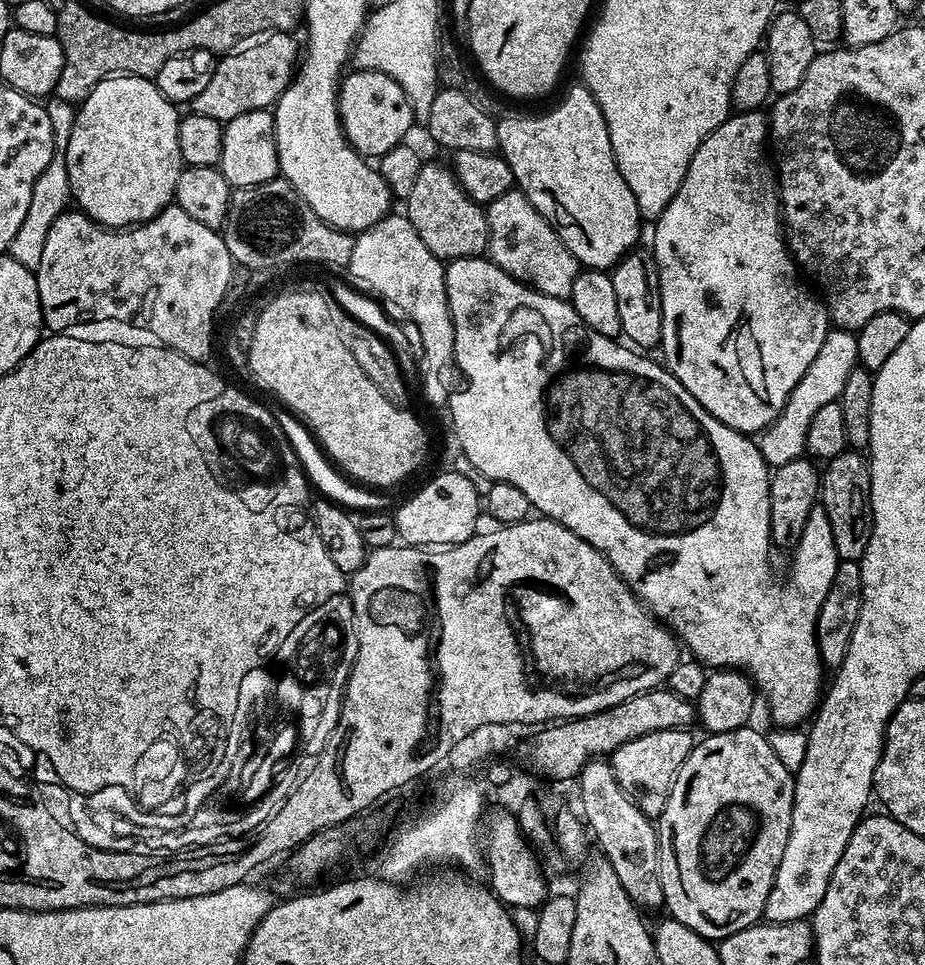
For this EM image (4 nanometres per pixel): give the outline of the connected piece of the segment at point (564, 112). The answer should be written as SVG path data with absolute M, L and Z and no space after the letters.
M577 86L564 96L557 108L541 116L508 116L497 123L498 152L510 166L516 179L515 187L530 198L530 202L550 222L558 238L574 254L577 264L585 269L611 270L623 256L637 247L642 217L626 178L618 170L614 150L610 146L610 134L606 126L604 108L596 101L597 93L591 88Z

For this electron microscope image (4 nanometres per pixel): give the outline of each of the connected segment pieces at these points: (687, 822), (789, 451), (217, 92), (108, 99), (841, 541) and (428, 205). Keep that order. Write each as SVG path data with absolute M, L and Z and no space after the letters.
M745 726L740 729L730 730L728 733L714 733L705 735L705 740L701 742L693 743L692 752L686 758L686 762L680 767L680 773L677 774L676 780L672 784L672 789L668 795L668 801L666 806L662 810L662 814L658 817L658 827L656 829L656 841L661 846L660 849L660 881L662 882L662 894L664 895L664 908L669 912L671 919L682 922L682 926L690 926L690 930L694 930L699 934L699 936L705 936L708 940L713 942L719 942L725 940L730 934L734 934L738 930L746 930L752 924L761 923L762 917L764 916L764 907L766 902L770 898L770 890L774 886L774 878L776 877L776 871L778 866L782 862L782 850L786 850L786 842L790 838L790 826L792 825L792 807L794 806L794 786L796 781L794 779L793 769L782 766L782 758L778 758L778 754L774 754L774 750L770 746L767 735L762 731L759 732L758 729L752 728L753 726Z
M829 331L826 342L822 342L822 350L818 350L818 358L814 358L814 362L810 362L810 370L802 374L778 418L759 433L760 453L769 469L781 468L786 466L786 462L794 462L805 455L806 430L810 430L810 421L817 410L822 410L822 406L839 401L842 386L846 386L846 378L850 378L850 370L857 367L857 354L856 332Z
M269 31L263 38L221 55L210 83L190 102L191 111L227 122L250 110L271 109L290 86L302 56L301 45L296 45L294 37L292 32Z
M112 76L94 86L76 108L70 142L62 150L70 178L71 199L95 224L119 230L144 224L173 203L182 161L178 146L181 113L177 105L160 93L151 79L142 76Z
M846 450L827 461L818 500L826 518L830 518L837 557L840 560L859 560L872 536L872 470L869 457L856 450Z
M425 163L411 187L410 194L406 199L406 215L410 226L418 230L418 238L426 245L426 250L434 254L442 262L449 260L461 260L471 256L483 257L488 250L488 214L481 205L464 193L459 180L456 179L455 171L451 167L443 168L440 164Z

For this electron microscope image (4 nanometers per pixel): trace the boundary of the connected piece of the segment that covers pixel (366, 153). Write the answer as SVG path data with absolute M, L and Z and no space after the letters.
M352 70L341 79L336 94L340 125L344 128L344 137L354 151L365 158L379 158L388 151L405 143L406 135L414 125L412 104L406 98L402 86L381 72Z

